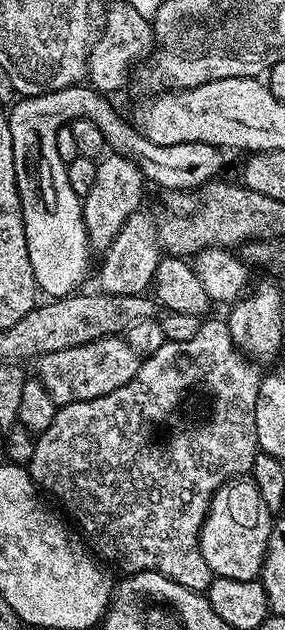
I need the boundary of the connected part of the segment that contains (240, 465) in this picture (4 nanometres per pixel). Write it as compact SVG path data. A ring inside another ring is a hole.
M222 317L210 318L200 321L197 336L180 342L165 341L161 344L161 348L157 348L157 352L146 355L142 359L137 376L133 376L133 380L129 380L129 384L109 392L109 396L97 396L97 400L85 400L84 402L74 402L68 406L59 406L53 416L53 424L49 424L49 428L42 430L36 437L33 456L29 463L31 478L35 481L35 485L39 487L40 491L46 492L48 495L51 493L57 501L63 502L62 509L72 519L75 517L79 521L80 528L84 530L82 533L89 539L90 545L97 551L100 559L106 560L108 563L110 563L109 561L116 562L117 565L124 566L124 571L127 572L140 570L157 572L161 576L181 584L181 588L200 592L205 592L210 588L213 577L209 564L205 564L205 556L201 556L201 548L199 547L199 533L207 518L211 497L226 482L246 475L250 471L253 460L261 453L257 444L257 392L261 377L260 367L252 359L239 353L227 323Z

